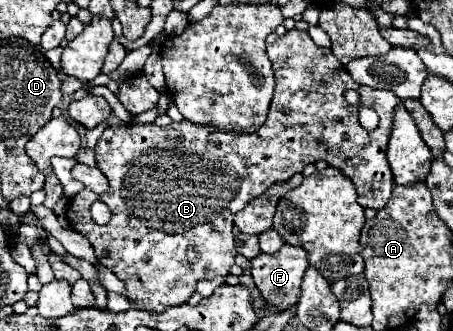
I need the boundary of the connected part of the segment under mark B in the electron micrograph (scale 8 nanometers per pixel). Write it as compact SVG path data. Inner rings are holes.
M289 30L285 32L283 36L279 34L271 34L267 38L267 56L269 60L273 62L273 70L275 70L275 94L273 94L273 102L271 102L271 110L269 110L269 116L267 116L267 122L255 132L255 134L237 134L237 132L221 132L221 130L209 130L209 126L193 126L191 122L171 122L167 128L161 128L157 124L129 124L129 126L107 126L101 140L97 142L95 146L95 160L97 160L97 168L107 176L109 180L109 190L105 194L99 196L101 202L105 202L111 210L111 220L109 224L105 226L99 226L95 224L95 220L91 218L91 204L97 200L95 194L77 194L73 200L69 200L67 204L67 210L65 210L65 218L69 220L71 228L79 234L83 234L93 250L95 250L95 256L97 260L107 266L119 280L125 282L125 298L131 302L131 308L133 310L145 310L145 312L155 312L155 314L161 314L163 310L171 308L171 306L181 306L185 304L193 292L195 292L195 284L199 280L213 280L215 276L227 276L229 274L229 268L235 264L235 246L233 246L233 216L243 210L253 198L261 196L267 188L271 188L273 184L281 184L281 182L287 182L291 178L291 174L297 174L301 172L307 164L313 164L317 160L325 160L329 166L341 170L355 186L355 192L357 192L357 202L363 206L363 208L373 208L373 210L381 210L385 208L385 204L389 202L391 198L391 190L393 190L393 176L391 176L391 170L389 170L389 162L385 162L385 150L387 150L387 142L391 138L391 130L393 130L393 112L395 108L401 104L401 98L397 98L393 92L389 90L373 90L369 86L357 86L357 82L353 82L353 78L349 78L349 74L345 74L345 66L341 62L337 62L335 54L329 50L329 48L321 48L317 46L311 36L305 32L305 30ZM345 90L357 90L359 92L359 98L361 98L361 106L367 106L367 108L373 108L377 114L379 114L379 126L371 132L363 130L361 124L359 124L359 106L351 106L345 102L343 98L343 92Z

